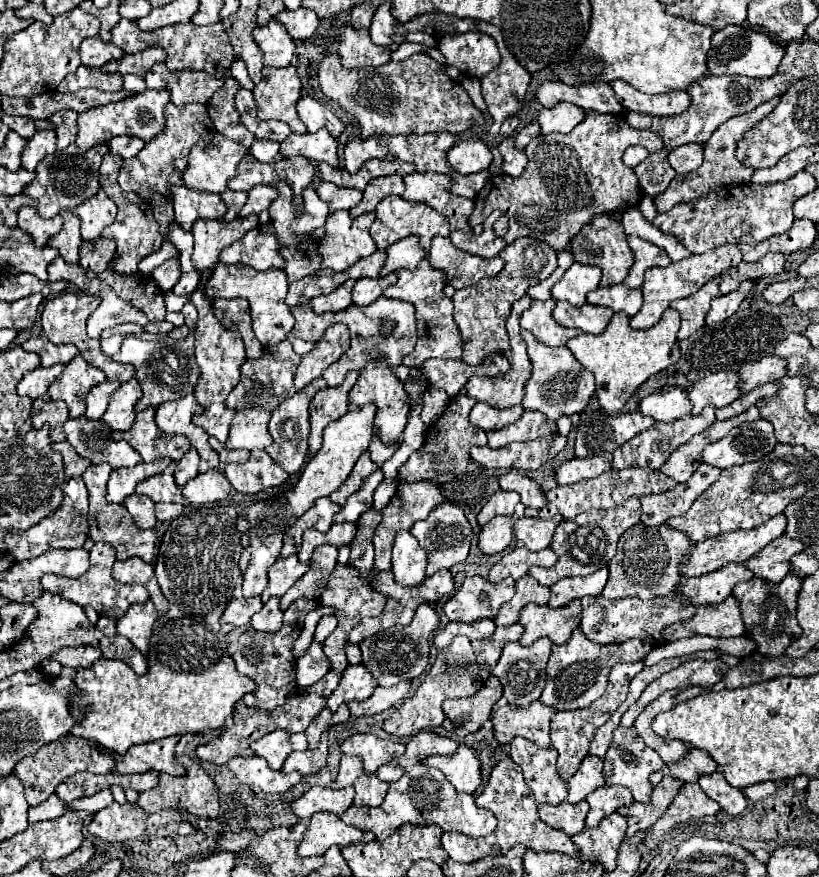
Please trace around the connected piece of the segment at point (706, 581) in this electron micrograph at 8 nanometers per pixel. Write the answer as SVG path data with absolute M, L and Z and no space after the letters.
M729 563L729 567L721 567L721 571L689 577L685 585L677 587L677 593L687 595L695 607L705 603L711 605L725 601L739 581L749 579L753 579L753 571L749 571L745 563Z

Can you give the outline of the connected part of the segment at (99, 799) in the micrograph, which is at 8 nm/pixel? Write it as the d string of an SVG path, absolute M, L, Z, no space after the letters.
M99 791L93 797L85 797L85 799L69 803L69 808L75 811L85 811L85 813L97 813L111 803L113 803L113 795L109 791Z

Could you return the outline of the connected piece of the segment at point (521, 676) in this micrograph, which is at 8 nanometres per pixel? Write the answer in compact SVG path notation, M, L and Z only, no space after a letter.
M541 637L537 639L533 645L529 647L523 647L521 643L507 643L503 647L503 653L501 653L501 659L497 663L497 667L491 671L495 677L501 679L503 683L503 695L507 697L509 703L513 705L529 705L531 701L539 699L543 687L545 687L545 665L547 665L547 659L551 655L551 641Z

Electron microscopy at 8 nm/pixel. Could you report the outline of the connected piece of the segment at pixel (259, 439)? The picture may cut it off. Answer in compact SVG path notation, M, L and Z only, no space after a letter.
M289 339L269 345L263 349L263 355L259 359L247 359L241 365L241 383L229 393L227 397L227 407L235 405L237 415L231 423L231 433L225 443L229 449L265 449L273 443L267 423L271 417L271 411L281 403L281 399L287 399L295 393L293 385L293 373L299 365L299 355L293 351Z

